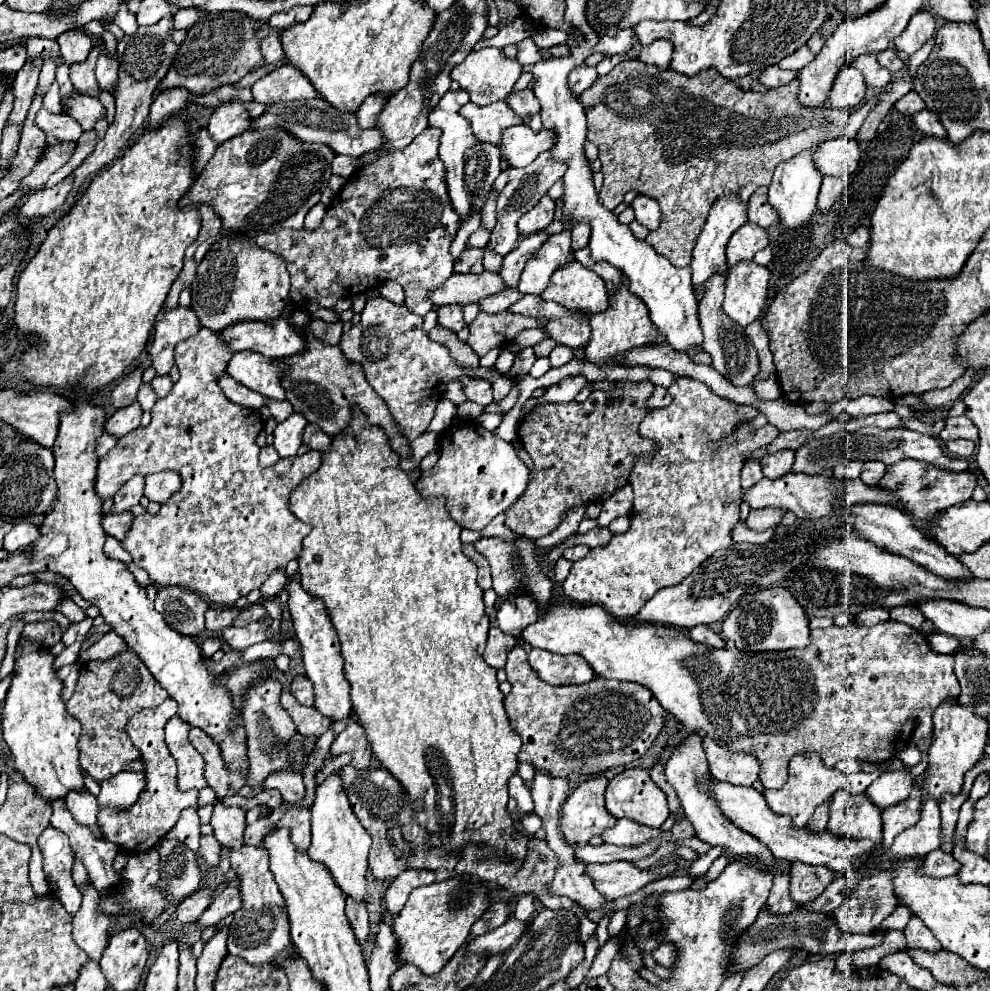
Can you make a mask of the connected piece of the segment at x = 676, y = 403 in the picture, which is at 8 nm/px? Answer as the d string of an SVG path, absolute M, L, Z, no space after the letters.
M678 377L668 393L672 395L672 403L664 409L650 411L640 423L640 437L654 441L656 453L652 457L640 457L632 467L630 485L634 489L634 507L630 513L630 529L614 535L608 545L590 549L584 559L572 565L562 585L568 599L602 605L616 619L634 617L658 589L678 585L702 561L732 543L730 531L740 521L740 471L756 449L766 447L780 433L770 423L752 429L750 421L736 413L732 401L718 397L708 385L690 377Z

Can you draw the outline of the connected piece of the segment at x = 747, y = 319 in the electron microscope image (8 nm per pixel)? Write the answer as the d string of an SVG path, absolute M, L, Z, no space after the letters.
M754 261L732 265L726 279L724 313L742 327L756 321L766 303L768 279L770 271Z

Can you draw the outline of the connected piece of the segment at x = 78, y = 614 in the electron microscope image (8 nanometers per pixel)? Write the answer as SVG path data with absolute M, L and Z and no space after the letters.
M62 599L58 605L56 605L56 609L54 611L58 611L58 613L62 613L70 623L78 623L78 621L82 621L86 615L84 615L84 611L76 605L76 603L72 603L72 599Z

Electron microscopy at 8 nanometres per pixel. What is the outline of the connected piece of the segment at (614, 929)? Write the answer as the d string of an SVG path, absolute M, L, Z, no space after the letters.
M616 911L608 924L608 933L613 937L617 937L626 925L626 911Z

